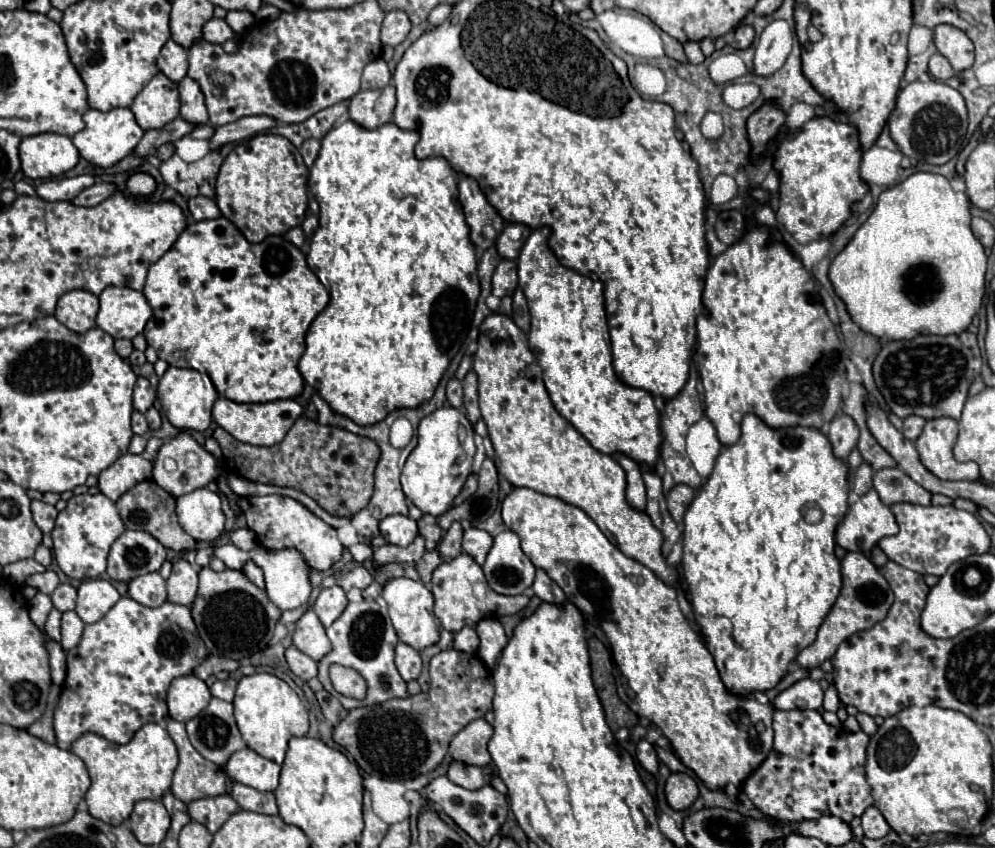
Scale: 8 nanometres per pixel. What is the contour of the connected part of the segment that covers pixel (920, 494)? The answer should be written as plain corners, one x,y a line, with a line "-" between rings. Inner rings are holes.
899,468
877,470
873,476
873,488
879,492
879,498
887,506
901,502
921,504
921,506
931,504
931,492
927,492
915,480
905,476
905,472

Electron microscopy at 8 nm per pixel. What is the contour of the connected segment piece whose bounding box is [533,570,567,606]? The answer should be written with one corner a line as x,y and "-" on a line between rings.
537,570
537,576
535,576
535,582
533,582
533,592
543,600
543,602
551,602
551,604
559,604
563,606
565,604
565,594
563,590
543,572
543,570

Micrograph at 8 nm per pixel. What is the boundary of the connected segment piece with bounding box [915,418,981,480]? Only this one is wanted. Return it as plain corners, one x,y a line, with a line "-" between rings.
935,418
923,428
915,448
923,466
941,480
979,480
977,463
957,462
953,458
953,444
957,440
957,420

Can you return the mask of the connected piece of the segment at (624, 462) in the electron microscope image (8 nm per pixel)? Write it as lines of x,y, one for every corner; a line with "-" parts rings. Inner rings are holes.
615,452
613,458
625,468
627,472
627,502
637,508
637,510
643,510
645,508
645,484
643,484
643,478
641,478
641,470
637,466
635,460
631,460
629,456
621,454
621,452

